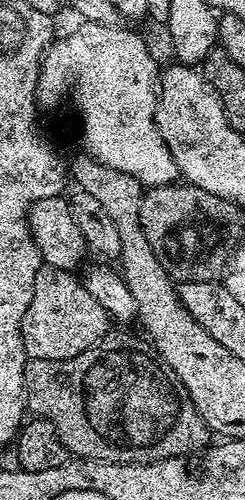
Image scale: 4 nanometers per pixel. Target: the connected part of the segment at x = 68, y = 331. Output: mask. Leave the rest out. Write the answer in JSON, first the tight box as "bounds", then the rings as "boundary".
{"bounds":[22,266,110,360],"boundary":[[[42,266],[36,271],[34,278],[34,294],[30,298],[30,306],[26,310],[26,318],[22,318],[22,346],[29,360],[65,360],[74,358],[82,350],[95,348],[108,332],[110,317],[106,310],[98,304],[97,298],[89,293],[79,279],[75,280],[72,272],[61,268]]]}

